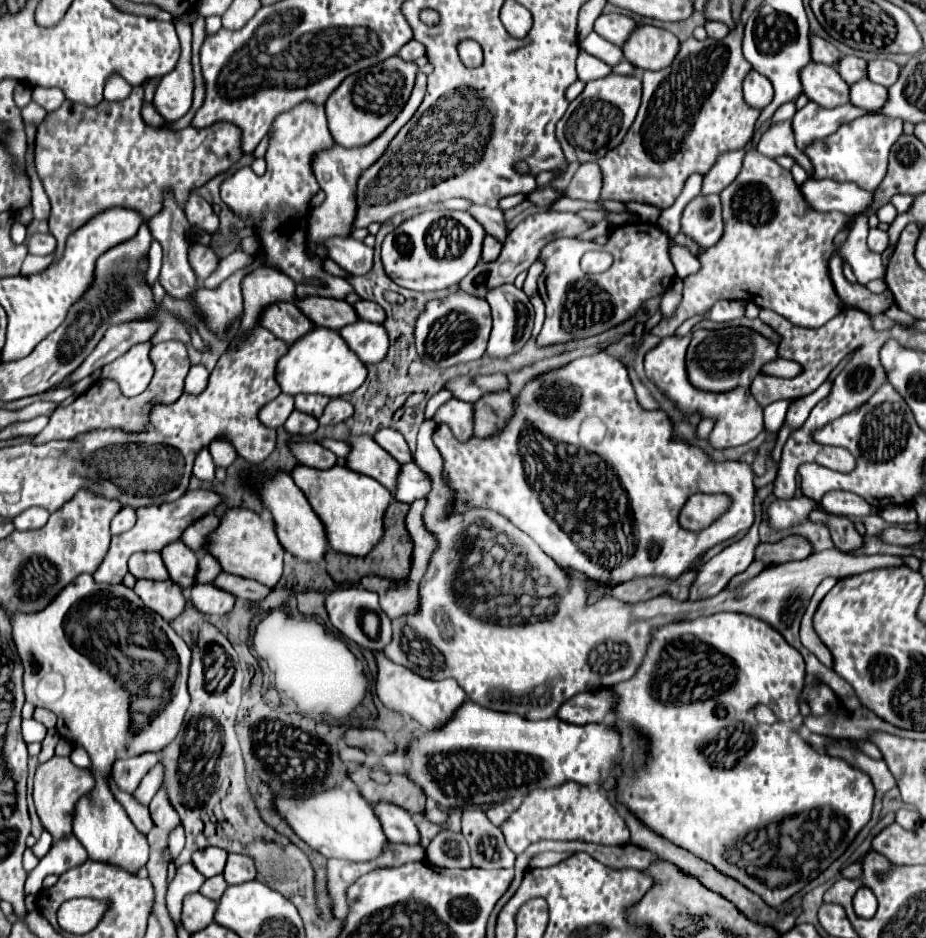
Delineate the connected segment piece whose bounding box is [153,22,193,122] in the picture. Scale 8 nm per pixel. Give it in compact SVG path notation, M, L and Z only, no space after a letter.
M182 22L175 24L175 28L181 46L179 62L173 72L163 76L153 98L157 112L167 122L175 122L181 116L185 116L187 110L191 108L193 98L192 29L189 24Z

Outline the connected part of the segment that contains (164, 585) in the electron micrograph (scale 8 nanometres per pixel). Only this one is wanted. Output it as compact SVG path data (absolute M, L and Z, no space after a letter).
M137 580L133 590L145 602L147 608L161 614L167 622L175 620L187 608L187 598L183 596L181 586L171 580Z

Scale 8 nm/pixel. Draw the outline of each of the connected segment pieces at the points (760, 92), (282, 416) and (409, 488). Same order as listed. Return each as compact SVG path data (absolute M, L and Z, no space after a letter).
M751 70L743 82L743 94L745 94L745 102L749 106L765 108L773 100L773 86L771 86L769 78Z
M279 394L273 402L265 404L259 412L259 420L269 426L269 428L279 428L285 424L285 420L289 418L289 414L295 410L293 406L293 396L287 394Z
M415 462L401 466L399 484L397 484L397 492L395 492L395 498L399 502L411 504L415 500L427 498L429 488L431 488L431 478L427 478L427 474L423 474L419 470L419 466L415 466Z

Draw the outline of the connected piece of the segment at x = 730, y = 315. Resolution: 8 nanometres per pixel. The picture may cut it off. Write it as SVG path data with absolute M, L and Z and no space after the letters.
M721 300L717 302L711 312L709 318L715 322L727 322L727 320L735 320L735 318L743 318L745 316L745 302L739 300Z

